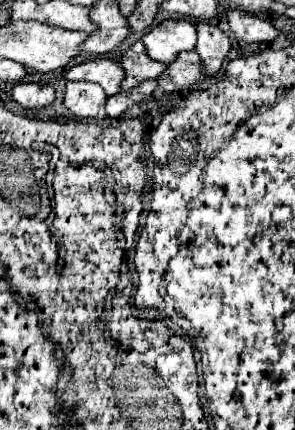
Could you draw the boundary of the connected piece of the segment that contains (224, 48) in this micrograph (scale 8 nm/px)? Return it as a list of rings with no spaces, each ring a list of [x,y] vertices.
[[[198,23],[198,45],[196,45],[196,53],[202,57],[204,61],[204,71],[208,75],[216,75],[228,55],[228,51],[232,49],[232,41],[230,37],[218,29],[216,25],[208,25],[208,23]]]

